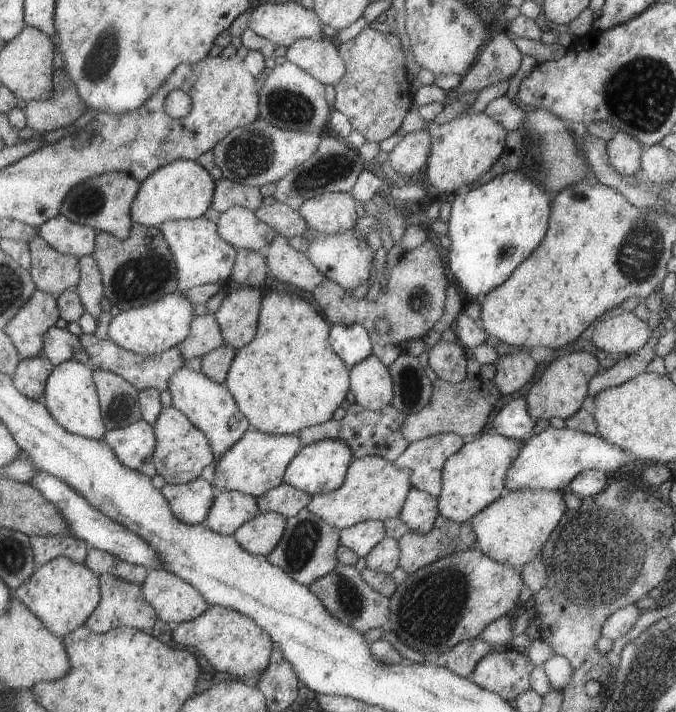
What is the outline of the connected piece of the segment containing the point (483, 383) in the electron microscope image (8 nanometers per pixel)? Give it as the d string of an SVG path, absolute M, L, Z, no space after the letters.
M480 375L453 384L439 378L430 383L432 393L427 404L421 410L406 415L403 425L400 426L405 440L410 443L441 432L457 433L461 437L481 434L494 402L501 395L495 383L492 380L482 379Z

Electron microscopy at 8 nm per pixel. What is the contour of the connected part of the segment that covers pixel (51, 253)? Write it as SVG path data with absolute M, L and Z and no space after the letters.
M38 234L27 243L31 261L28 273L36 289L57 298L65 288L75 287L79 278L76 257L54 251Z

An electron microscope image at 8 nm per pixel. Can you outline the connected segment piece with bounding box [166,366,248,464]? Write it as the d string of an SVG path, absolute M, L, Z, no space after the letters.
M179 367L169 375L166 389L169 390L171 406L182 412L209 441L214 456L212 464L247 430L248 420L239 412L231 393L201 371Z

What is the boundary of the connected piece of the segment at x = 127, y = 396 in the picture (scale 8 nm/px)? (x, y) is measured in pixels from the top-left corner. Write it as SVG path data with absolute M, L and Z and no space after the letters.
M92 369L100 415L106 430L122 429L142 418L138 390L120 376L101 369Z

